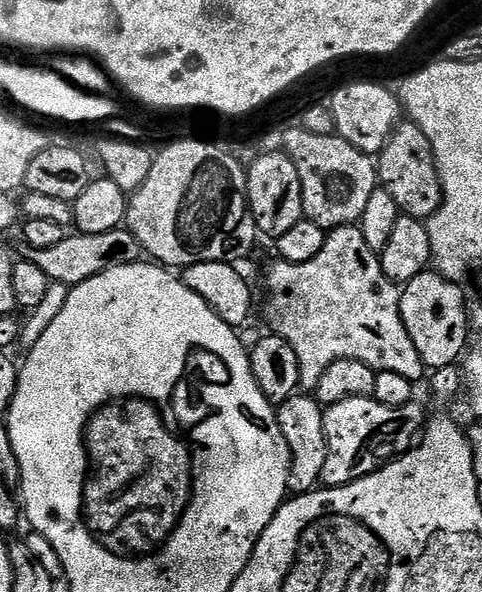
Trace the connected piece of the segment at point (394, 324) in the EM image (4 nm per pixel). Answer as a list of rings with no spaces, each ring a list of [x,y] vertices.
[[[358,225],[342,226],[328,233],[321,252],[317,252],[317,256],[313,256],[313,260],[305,260],[304,262],[275,260],[275,263],[267,270],[267,303],[263,306],[263,314],[267,317],[268,328],[271,329],[268,331],[274,337],[285,340],[289,344],[289,348],[293,348],[293,352],[297,352],[297,364],[301,368],[299,384],[304,391],[314,391],[315,385],[321,380],[321,376],[325,376],[325,368],[329,368],[329,364],[333,364],[336,358],[361,360],[372,366],[377,372],[380,370],[397,372],[397,376],[405,376],[405,380],[409,380],[412,384],[419,384],[419,381],[423,378],[423,373],[425,373],[425,367],[417,348],[413,344],[413,340],[409,336],[409,332],[405,328],[405,324],[401,320],[400,293],[401,290],[397,283],[389,280],[389,276],[385,276],[380,255],[373,248],[369,248],[369,244],[365,244],[365,236],[359,230]]]

